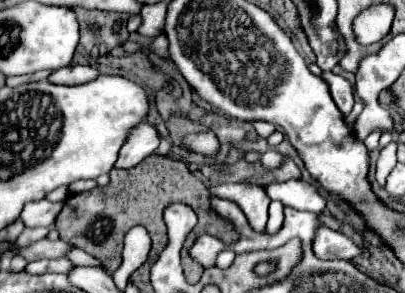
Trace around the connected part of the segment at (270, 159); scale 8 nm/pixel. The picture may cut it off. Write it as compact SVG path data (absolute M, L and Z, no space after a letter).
M268 150L268 152L262 154L262 164L266 168L278 168L282 164L282 160L284 160L284 156L280 152L276 152L276 150Z

